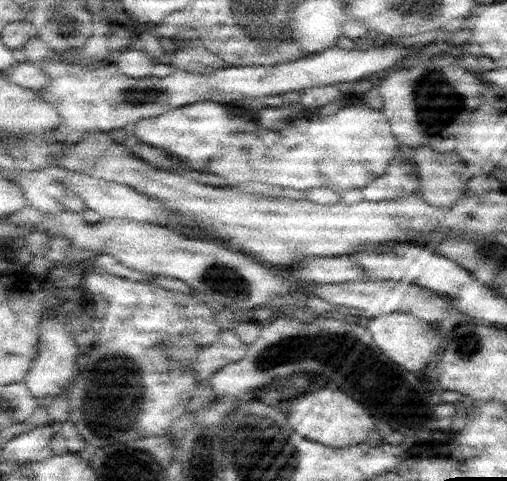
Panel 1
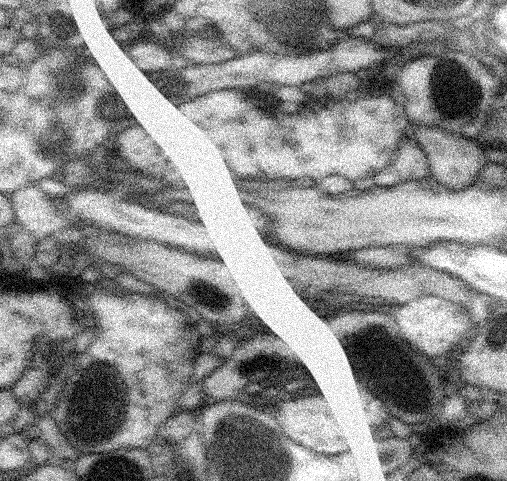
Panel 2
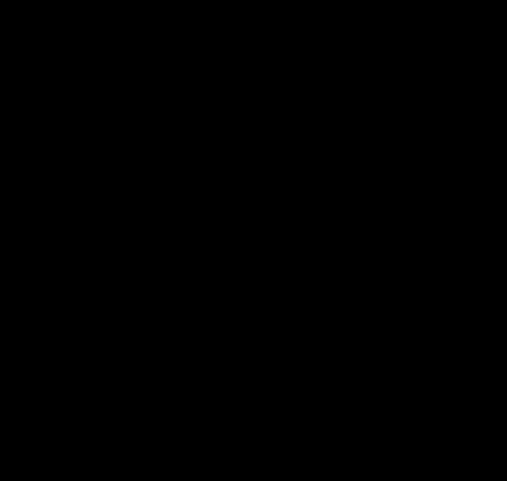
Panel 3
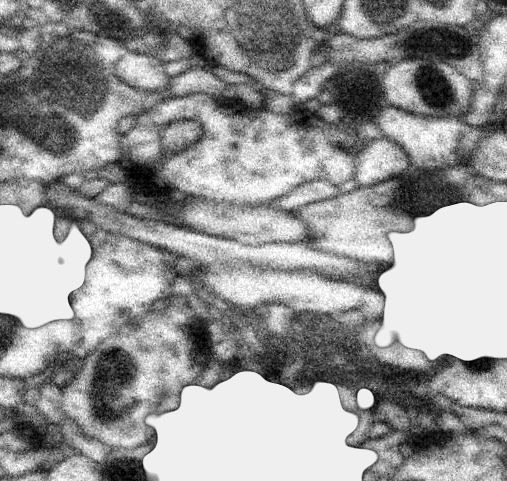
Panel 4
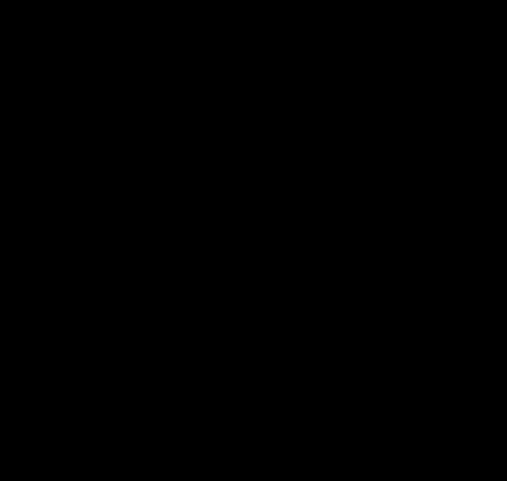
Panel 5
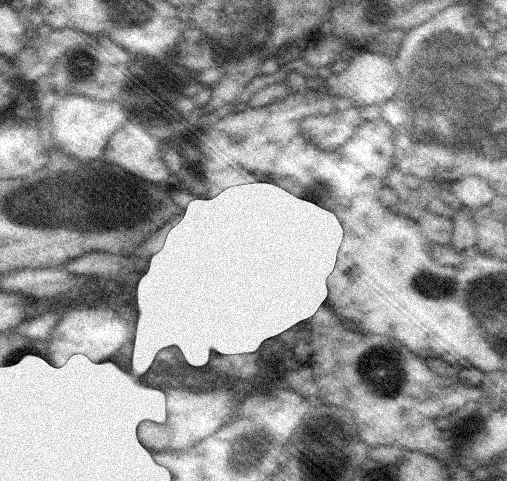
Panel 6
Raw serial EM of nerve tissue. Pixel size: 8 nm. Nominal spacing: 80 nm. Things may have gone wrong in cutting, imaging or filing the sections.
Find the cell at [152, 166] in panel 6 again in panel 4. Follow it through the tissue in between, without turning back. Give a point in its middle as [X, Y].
[382, 159]

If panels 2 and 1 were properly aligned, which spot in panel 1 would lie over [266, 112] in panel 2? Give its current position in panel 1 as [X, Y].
[247, 123]

